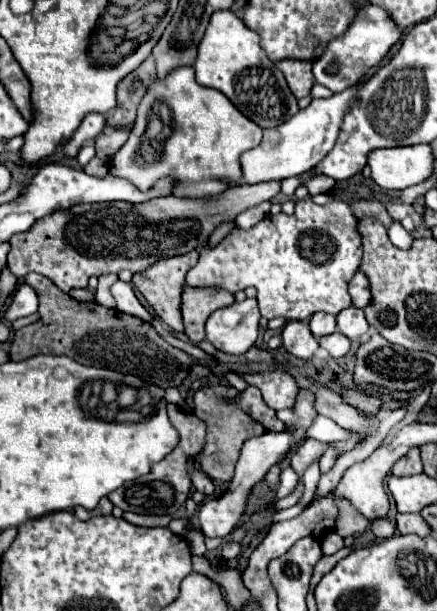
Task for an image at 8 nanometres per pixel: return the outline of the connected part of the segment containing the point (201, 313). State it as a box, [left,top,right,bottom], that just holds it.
[182,287,234,345]

